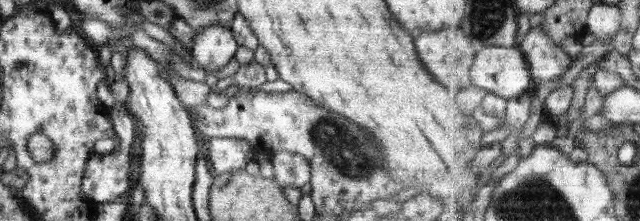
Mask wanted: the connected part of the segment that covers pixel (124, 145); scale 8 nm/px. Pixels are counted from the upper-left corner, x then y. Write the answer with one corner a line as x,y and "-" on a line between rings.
114,107
109,108
109,121
113,125
118,145
109,154
99,154
92,152
88,157
83,169
83,176
81,181
81,190
84,196
91,204
105,204
129,197
132,190
129,189
129,168
131,168
131,145
133,143
133,134
136,121
127,110
121,110
119,114
113,114

